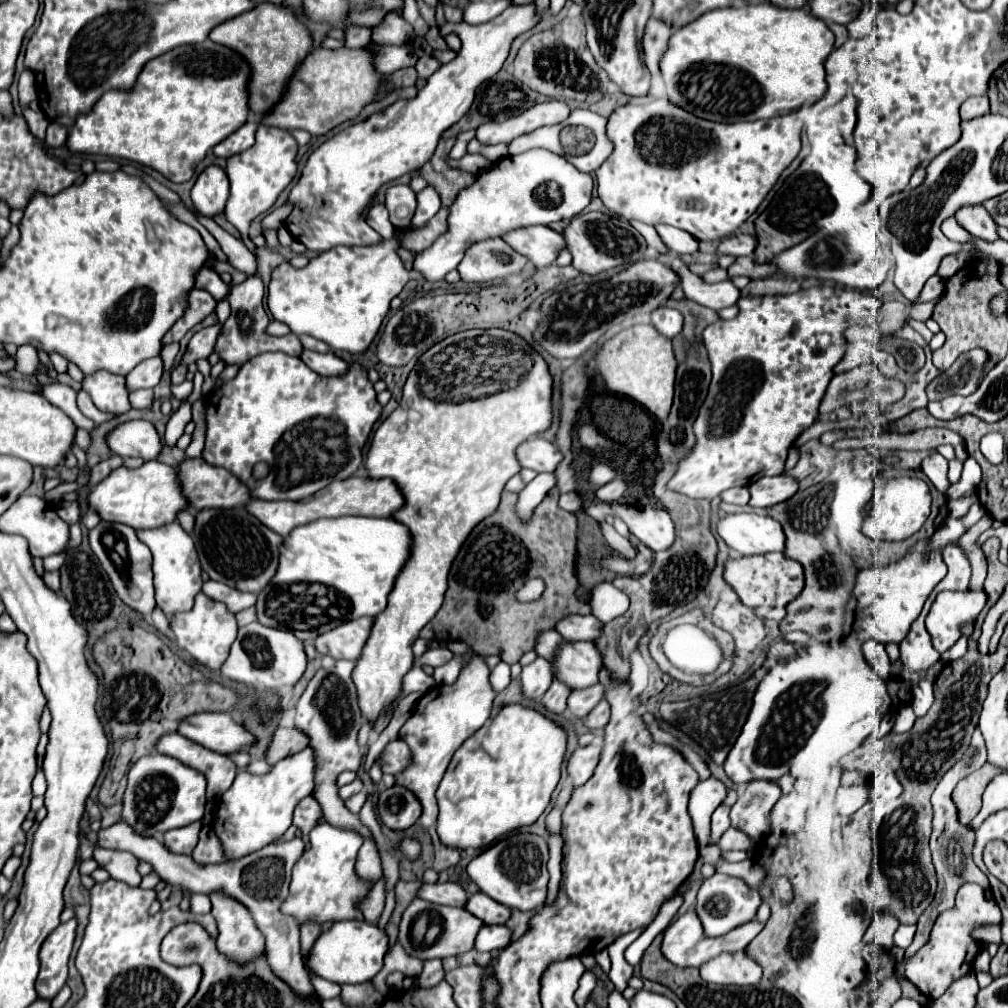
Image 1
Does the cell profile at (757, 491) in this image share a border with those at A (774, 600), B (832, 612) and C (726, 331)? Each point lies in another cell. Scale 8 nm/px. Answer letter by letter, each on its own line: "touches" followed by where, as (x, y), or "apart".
A: apart
B: touches (784, 500)
C: touches (765, 476)

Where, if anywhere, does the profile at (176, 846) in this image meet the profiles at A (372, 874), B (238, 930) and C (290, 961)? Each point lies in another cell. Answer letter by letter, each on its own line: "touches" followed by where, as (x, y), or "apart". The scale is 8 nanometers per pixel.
A: apart
B: apart
C: touches (169, 849)

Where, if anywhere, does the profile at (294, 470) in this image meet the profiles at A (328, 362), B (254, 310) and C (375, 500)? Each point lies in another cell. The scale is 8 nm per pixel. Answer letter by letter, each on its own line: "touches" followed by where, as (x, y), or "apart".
A: touches (318, 373)
B: touches (270, 351)
C: touches (305, 497)

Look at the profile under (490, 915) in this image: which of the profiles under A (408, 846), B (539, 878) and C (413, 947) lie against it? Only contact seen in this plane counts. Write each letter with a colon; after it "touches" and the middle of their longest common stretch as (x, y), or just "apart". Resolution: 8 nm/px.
A: apart
B: touches (495, 901)
C: touches (474, 915)

